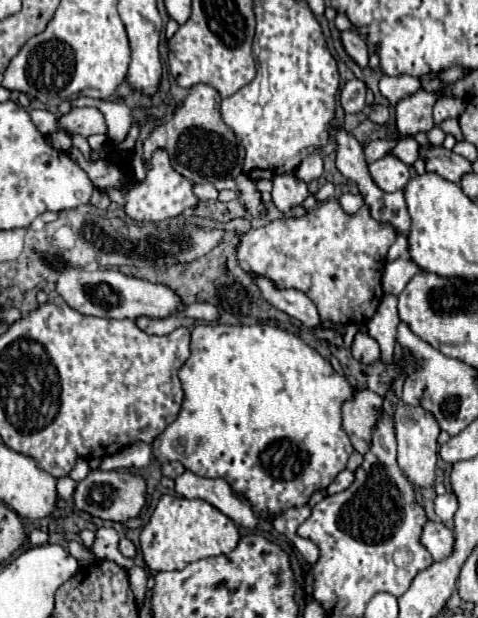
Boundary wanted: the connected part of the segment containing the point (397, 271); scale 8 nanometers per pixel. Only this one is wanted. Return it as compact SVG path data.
M399 257L395 261L387 261L385 269L383 269L383 291L399 295L417 271L419 271L419 267L415 267L415 263L411 263L411 259Z

